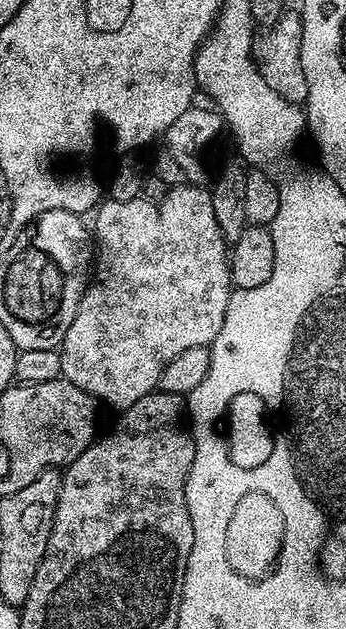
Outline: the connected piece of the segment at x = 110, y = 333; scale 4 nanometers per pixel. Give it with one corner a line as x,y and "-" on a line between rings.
201,185
174,187
166,199
158,205
142,197
124,199
109,197
96,208
96,215
97,220
91,223
92,230
95,232
95,270
92,272
91,282
85,288
85,296
81,299
79,309
75,313
75,321
71,321
71,329
67,329
59,348
61,373
68,383
83,389
102,404
110,403
111,406
117,407
116,409
124,409
158,390
163,369
167,369
167,365
171,365
171,361
175,361
175,357
179,357
183,349
209,347
219,333
219,329
223,329
223,317
227,317
227,305
231,294
230,252
227,250
225,234
221,232
219,221
215,219
215,205
211,205
211,194

